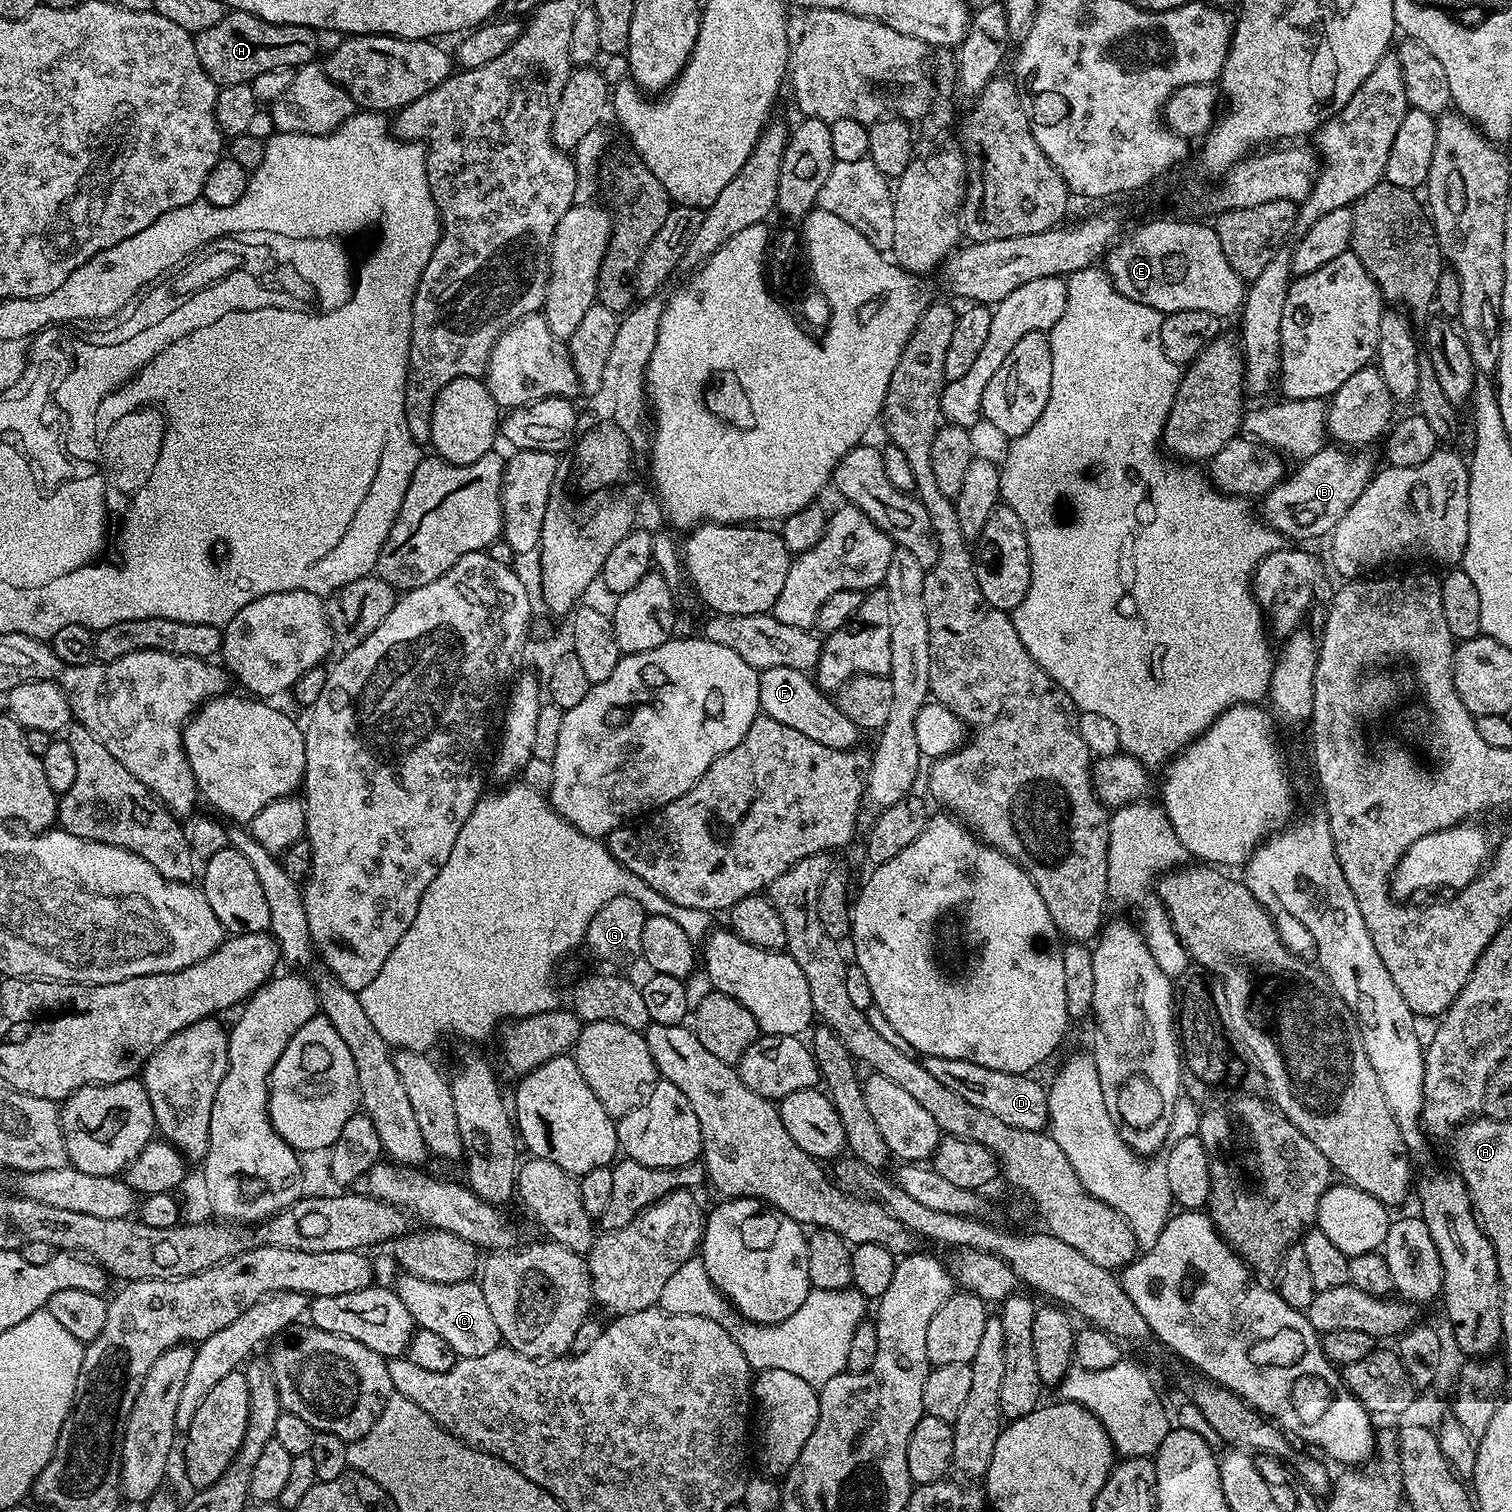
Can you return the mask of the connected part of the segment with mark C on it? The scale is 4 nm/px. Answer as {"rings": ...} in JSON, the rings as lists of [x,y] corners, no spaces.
{"rings":[[[404,1274],[401,1277],[401,1280],[394,1284],[394,1291],[400,1295],[402,1302],[406,1302],[406,1310],[410,1310],[413,1320],[419,1327],[430,1330],[433,1334],[439,1334],[456,1351],[457,1357],[490,1354],[490,1350],[501,1347],[498,1325],[494,1323],[494,1317],[490,1314],[490,1306],[486,1306],[486,1298],[475,1279],[463,1280],[457,1284],[435,1284],[426,1282],[417,1276]]]}

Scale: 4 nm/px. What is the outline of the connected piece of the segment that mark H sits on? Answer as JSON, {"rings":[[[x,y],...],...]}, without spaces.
{"rings":[[[229,11],[210,30],[195,33],[194,39],[198,50],[198,62],[202,62],[202,70],[218,86],[226,84],[246,84],[258,74],[266,74],[266,70],[291,68],[296,70],[303,64],[313,63],[317,59],[316,51],[320,48],[321,37],[317,29],[298,26],[297,24],[271,24],[249,12]]]}

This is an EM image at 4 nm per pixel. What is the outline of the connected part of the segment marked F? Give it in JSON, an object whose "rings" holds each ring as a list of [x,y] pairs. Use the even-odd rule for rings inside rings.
{"rings":[[[770,667],[760,672],[759,704],[761,713],[784,726],[798,730],[811,741],[830,749],[849,751],[857,744],[860,729],[846,717],[835,701],[826,696],[810,679],[807,673],[790,667]]]}

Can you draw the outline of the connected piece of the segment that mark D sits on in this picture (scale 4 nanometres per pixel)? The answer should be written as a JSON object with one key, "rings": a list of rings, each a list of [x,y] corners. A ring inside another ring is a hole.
{"rings":[[[926,1056],[922,1062],[938,1082],[954,1090],[956,1094],[961,1094],[971,1105],[997,1117],[999,1121],[1034,1132],[1042,1132],[1049,1127],[1048,1088],[1032,1079],[1034,1077],[1023,1073],[990,1070],[989,1067],[966,1062],[964,1059]]]}

